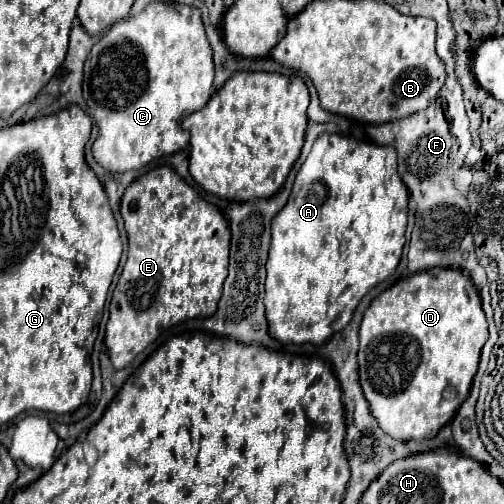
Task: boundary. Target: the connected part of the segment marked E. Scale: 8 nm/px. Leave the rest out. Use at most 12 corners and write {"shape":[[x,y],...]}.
{"shape":[[174,169],[122,197],[114,369],[210,317],[230,231]]}

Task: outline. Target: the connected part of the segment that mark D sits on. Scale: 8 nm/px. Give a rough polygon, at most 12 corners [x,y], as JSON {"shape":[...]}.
{"shape":[[460,269],[378,295],[358,373],[382,431],[436,437],[488,323]]}

